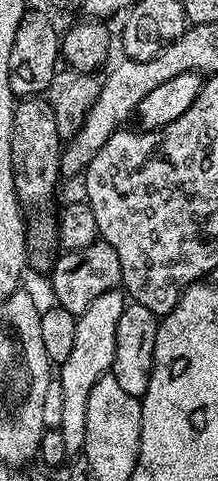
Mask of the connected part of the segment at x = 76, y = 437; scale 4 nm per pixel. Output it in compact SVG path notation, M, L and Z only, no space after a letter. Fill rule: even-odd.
M119 289L97 297L89 305L89 309L77 316L77 334L73 349L69 358L58 364L57 378L65 404L58 431L65 441L68 456L78 456L85 445L85 409L89 405L89 393L93 390L93 385L97 385L99 378L111 370L113 357L117 353L117 321L121 321L121 313L127 305L124 292Z

